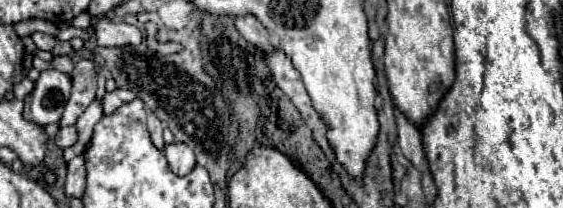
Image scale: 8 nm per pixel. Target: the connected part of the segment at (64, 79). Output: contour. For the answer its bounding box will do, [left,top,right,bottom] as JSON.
[23,70,71,126]

